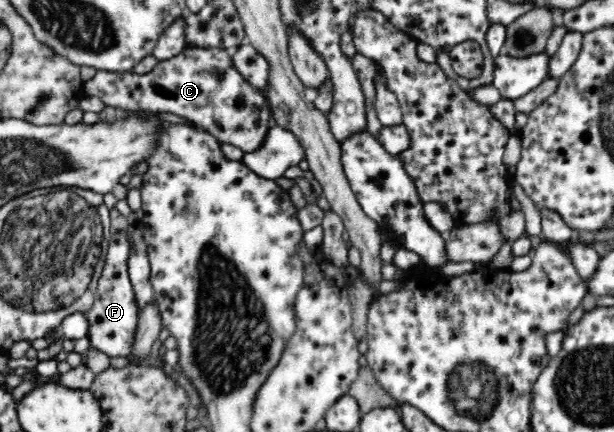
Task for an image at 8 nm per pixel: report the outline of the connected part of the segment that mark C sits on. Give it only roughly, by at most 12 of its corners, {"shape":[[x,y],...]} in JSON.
{"shape":[[188,45],[146,73],[96,71],[87,95],[172,112],[257,151],[267,97],[232,51]]}

